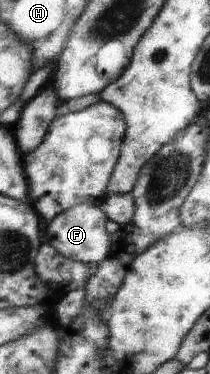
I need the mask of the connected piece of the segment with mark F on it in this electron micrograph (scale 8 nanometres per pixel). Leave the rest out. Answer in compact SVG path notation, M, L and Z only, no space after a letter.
M99 203L76 204L49 221L46 228L50 236L49 244L65 258L82 264L99 264L109 257L112 246L111 234L106 230L108 220Z

